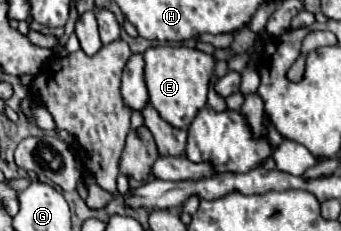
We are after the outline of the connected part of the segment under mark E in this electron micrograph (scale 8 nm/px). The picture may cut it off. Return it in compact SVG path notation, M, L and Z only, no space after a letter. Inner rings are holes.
M155 46L149 48L145 54L145 84L149 90L149 102L155 106L159 116L171 126L185 130L199 108L207 104L207 90L213 76L215 60L213 56L199 52L195 48L173 48L173 46Z

